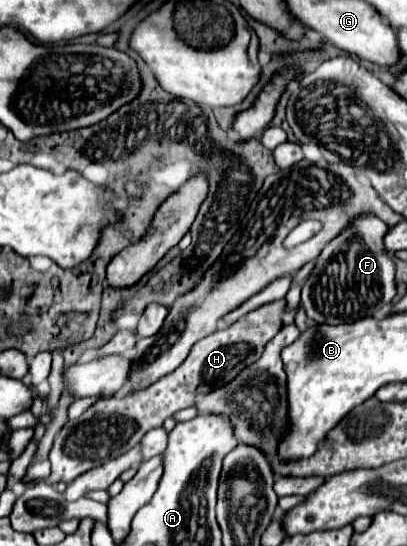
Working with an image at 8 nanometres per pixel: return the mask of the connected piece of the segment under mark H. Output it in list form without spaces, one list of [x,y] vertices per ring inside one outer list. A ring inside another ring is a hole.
[[[285,299],[261,305],[259,309],[235,321],[231,327],[215,331],[209,337],[197,341],[183,365],[177,371],[161,377],[157,383],[141,391],[129,393],[125,397],[103,399],[89,411],[85,411],[79,419],[67,421],[65,429],[61,429],[49,453],[51,477],[47,479],[47,483],[71,483],[85,471],[99,467],[111,459],[117,459],[119,455],[133,449],[149,429],[161,427],[163,421],[175,411],[195,405],[197,397],[205,397],[205,393],[211,393],[233,381],[245,369],[245,365],[251,365],[261,357],[265,345],[279,333],[285,309]]]

